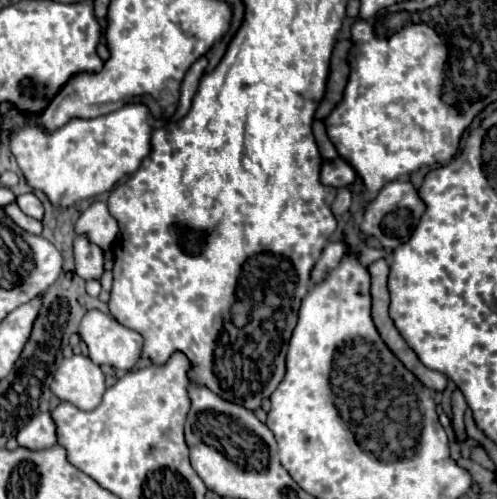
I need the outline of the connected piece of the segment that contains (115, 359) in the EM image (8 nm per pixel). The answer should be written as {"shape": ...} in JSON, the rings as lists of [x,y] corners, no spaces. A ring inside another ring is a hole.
{"shape":[[[88,311],[80,323],[80,337],[90,349],[90,359],[96,365],[130,371],[140,355],[144,339],[140,333],[120,325],[102,311]]]}

